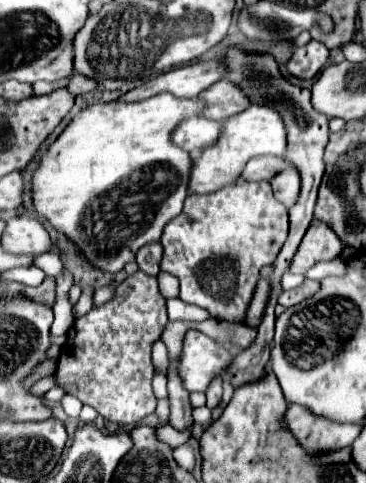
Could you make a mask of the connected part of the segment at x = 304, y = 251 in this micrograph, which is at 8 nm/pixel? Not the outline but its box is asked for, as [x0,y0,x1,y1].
[289,221,343,275]

